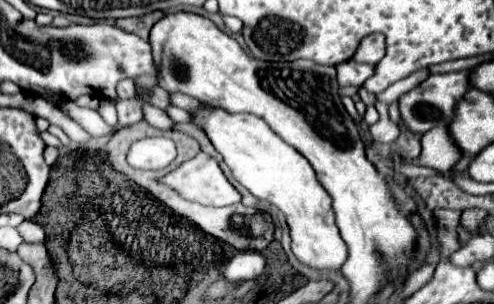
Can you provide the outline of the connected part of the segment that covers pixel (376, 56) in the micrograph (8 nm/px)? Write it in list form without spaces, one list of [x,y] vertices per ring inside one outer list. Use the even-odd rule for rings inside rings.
[[[372,33],[372,35],[368,35],[368,41],[360,43],[360,47],[356,49],[356,55],[352,59],[358,61],[358,63],[376,65],[376,63],[382,61],[384,55],[386,55],[384,37],[380,33]]]

